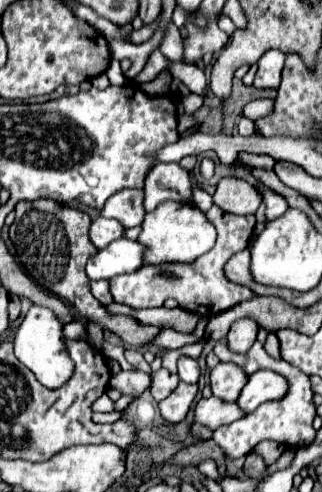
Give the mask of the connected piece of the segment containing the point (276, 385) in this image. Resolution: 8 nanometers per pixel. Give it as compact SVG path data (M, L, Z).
M256 371L250 375L246 387L242 389L238 397L238 405L246 411L252 413L258 405L266 401L278 401L288 393L288 381L276 371Z

